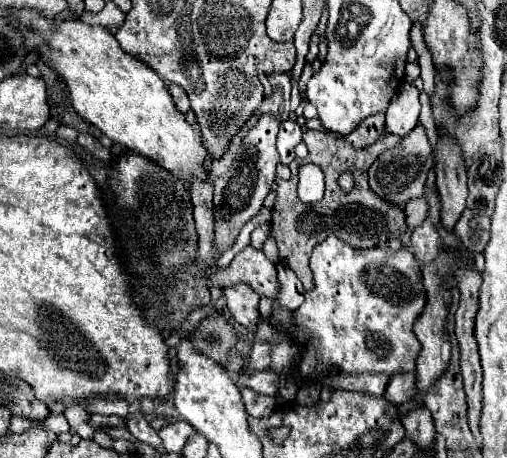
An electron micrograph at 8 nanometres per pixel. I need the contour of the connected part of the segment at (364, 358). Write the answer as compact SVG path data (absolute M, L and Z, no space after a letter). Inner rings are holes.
M335 235L327 237L321 245L313 249L311 255L311 271L315 287L305 293L305 303L295 309L295 333L301 351L307 351L307 337L313 343L315 357L311 353L303 357L299 367L299 377L305 381L321 375L323 369L337 369L343 373L359 375L359 373L389 373L389 377L399 373L415 371L415 359L419 353L419 341L413 333L413 323L425 305L423 277L419 263L407 249L399 249L393 253L391 249L353 249L343 243Z

